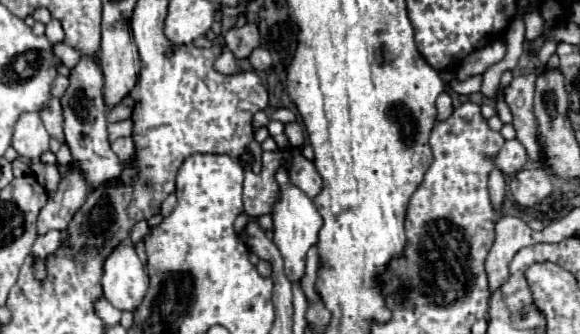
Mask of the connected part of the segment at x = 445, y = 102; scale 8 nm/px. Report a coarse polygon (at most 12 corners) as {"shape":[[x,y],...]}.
{"shape":[[440,93],[438,121],[446,121],[452,113],[452,99],[448,93]]}

